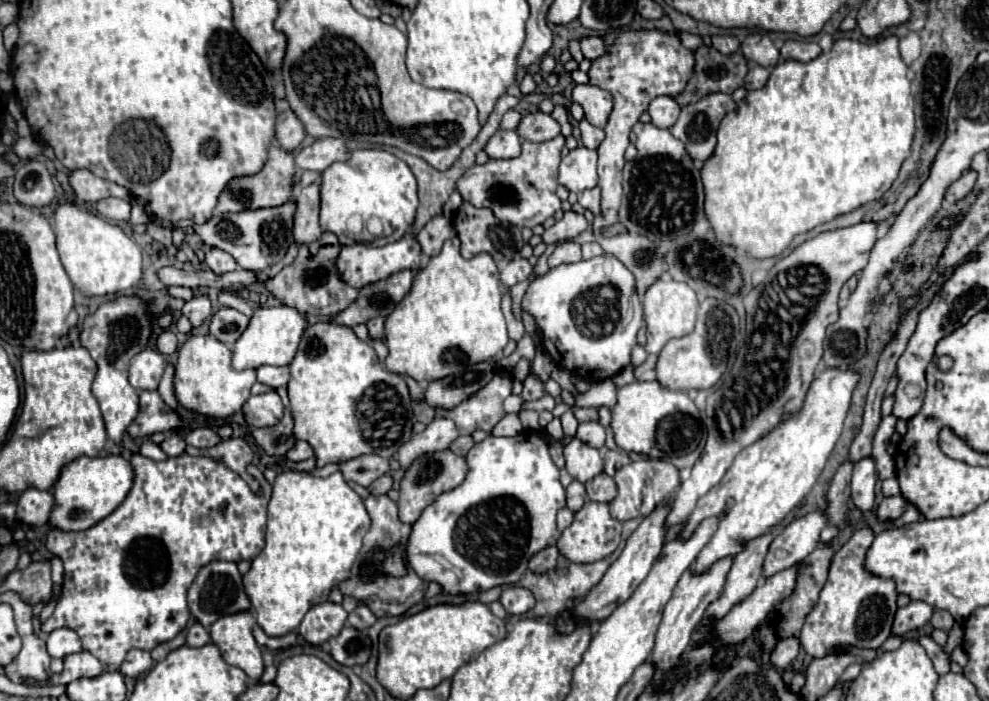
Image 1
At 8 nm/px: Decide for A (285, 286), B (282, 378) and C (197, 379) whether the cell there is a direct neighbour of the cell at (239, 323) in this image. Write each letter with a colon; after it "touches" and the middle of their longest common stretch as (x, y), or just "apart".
A: apart
B: apart
C: touches (219, 339)

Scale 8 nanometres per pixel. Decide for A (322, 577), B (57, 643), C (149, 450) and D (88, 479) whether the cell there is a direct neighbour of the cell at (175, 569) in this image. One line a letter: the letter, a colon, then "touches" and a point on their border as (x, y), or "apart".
A: touches (265, 524)
B: touches (70, 629)
C: touches (150, 457)
D: touches (110, 512)

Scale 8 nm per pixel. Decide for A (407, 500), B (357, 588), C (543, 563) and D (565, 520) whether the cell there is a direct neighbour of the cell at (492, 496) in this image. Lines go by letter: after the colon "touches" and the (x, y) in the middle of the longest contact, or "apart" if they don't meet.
A: touches (445, 491)
B: touches (418, 574)
C: touches (538, 551)
D: touches (556, 520)

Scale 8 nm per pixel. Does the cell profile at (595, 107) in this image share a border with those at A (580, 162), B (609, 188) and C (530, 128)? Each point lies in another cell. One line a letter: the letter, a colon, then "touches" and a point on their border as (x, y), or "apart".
A: apart
B: touches (610, 95)
C: apart

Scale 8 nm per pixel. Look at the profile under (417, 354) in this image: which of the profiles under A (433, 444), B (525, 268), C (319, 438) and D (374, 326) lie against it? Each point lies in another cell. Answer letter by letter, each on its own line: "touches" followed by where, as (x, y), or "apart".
A: apart
B: touches (499, 278)
C: touches (393, 371)
D: touches (383, 328)

